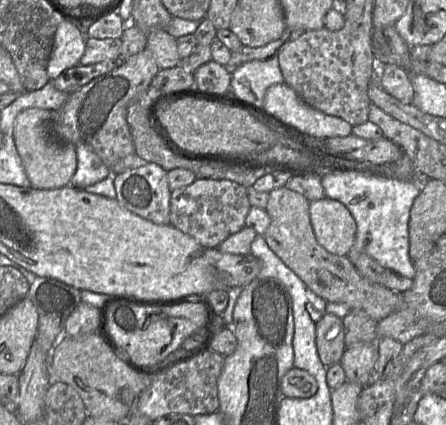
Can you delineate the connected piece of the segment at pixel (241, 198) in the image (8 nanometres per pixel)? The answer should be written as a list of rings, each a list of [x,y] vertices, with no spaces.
[[[196,179],[191,185],[175,189],[170,199],[170,224],[193,237],[205,248],[217,248],[229,236],[239,232],[245,226],[251,204],[247,188],[226,179]]]

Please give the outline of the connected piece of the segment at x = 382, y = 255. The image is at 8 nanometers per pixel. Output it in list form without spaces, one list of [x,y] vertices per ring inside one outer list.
[[[353,169],[322,177],[321,184],[326,197],[344,204],[356,222],[356,239],[348,254],[354,265],[361,254],[366,254],[385,269],[414,280],[416,269],[409,257],[408,222],[412,204],[424,182],[426,181],[402,180],[390,175],[374,175],[370,171]]]

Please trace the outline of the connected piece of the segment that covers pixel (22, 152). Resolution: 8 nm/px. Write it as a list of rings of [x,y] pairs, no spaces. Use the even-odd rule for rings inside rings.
[[[28,108],[21,111],[14,122],[15,145],[33,188],[56,189],[70,185],[77,168],[75,145],[58,142],[50,137],[54,114],[49,109]]]

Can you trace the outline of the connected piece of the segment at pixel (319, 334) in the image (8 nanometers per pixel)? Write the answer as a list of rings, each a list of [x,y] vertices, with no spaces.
[[[326,312],[316,322],[316,347],[324,366],[330,367],[341,361],[346,349],[341,318]]]

